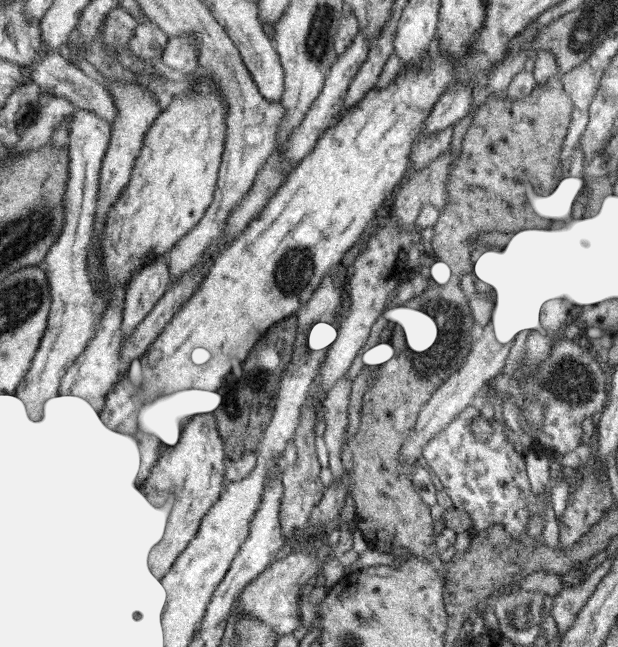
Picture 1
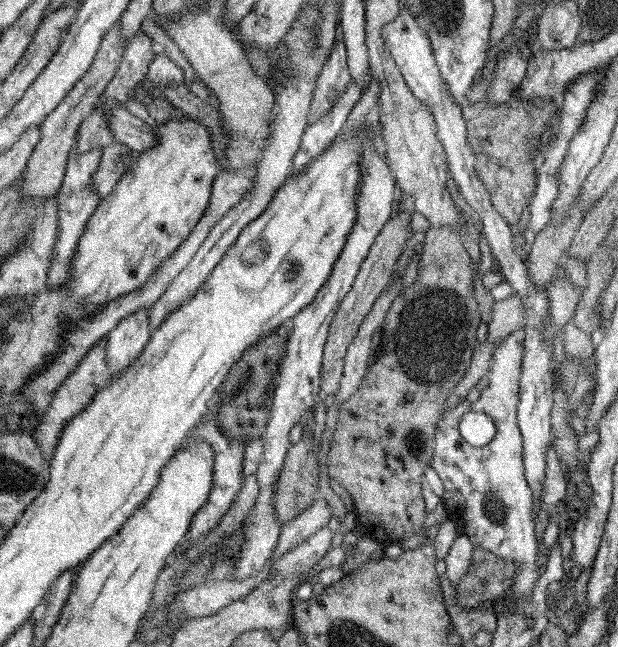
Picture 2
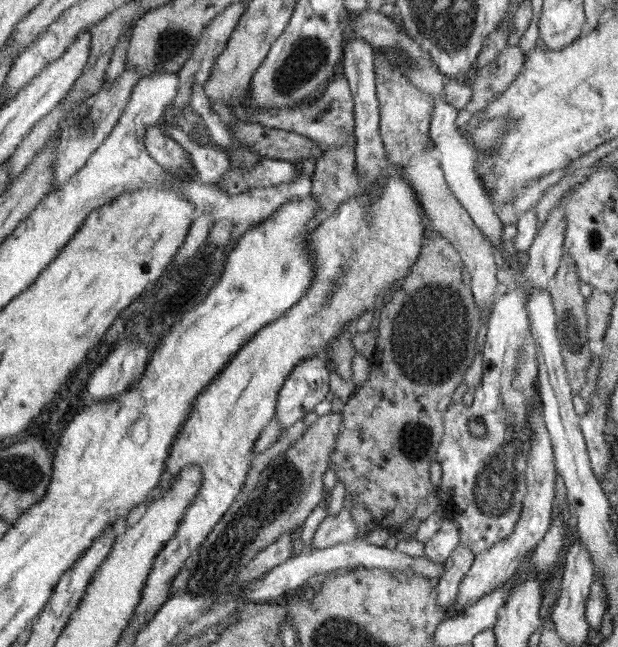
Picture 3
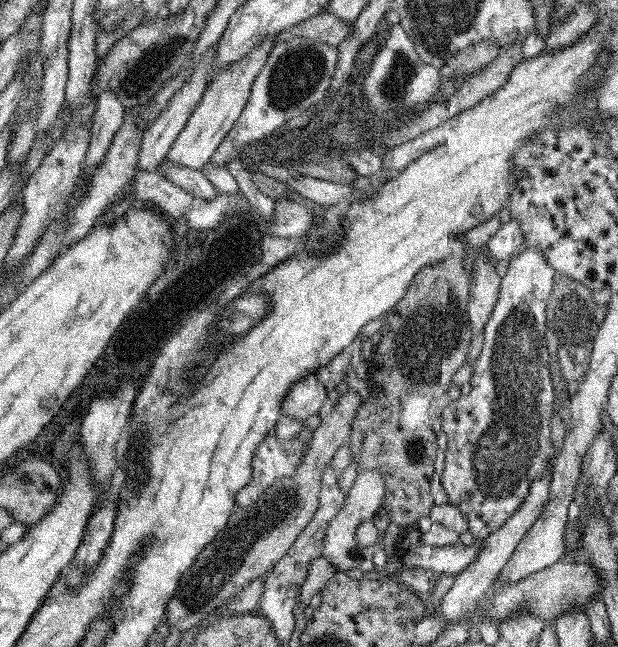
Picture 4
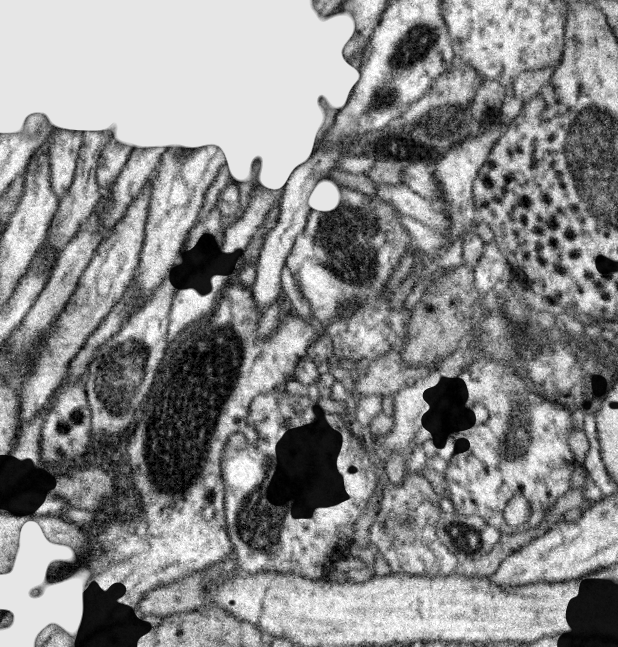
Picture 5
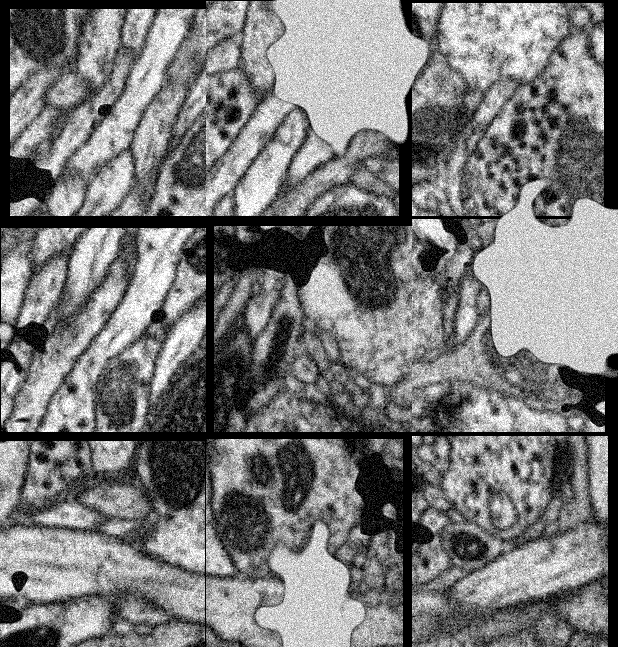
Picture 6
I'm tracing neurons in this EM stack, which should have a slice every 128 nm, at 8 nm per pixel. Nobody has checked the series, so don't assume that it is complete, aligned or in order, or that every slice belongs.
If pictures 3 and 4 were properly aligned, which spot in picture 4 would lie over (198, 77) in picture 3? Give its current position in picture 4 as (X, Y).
(197, 89)

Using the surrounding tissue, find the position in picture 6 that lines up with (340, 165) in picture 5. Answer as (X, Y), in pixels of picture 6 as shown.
(327, 165)

